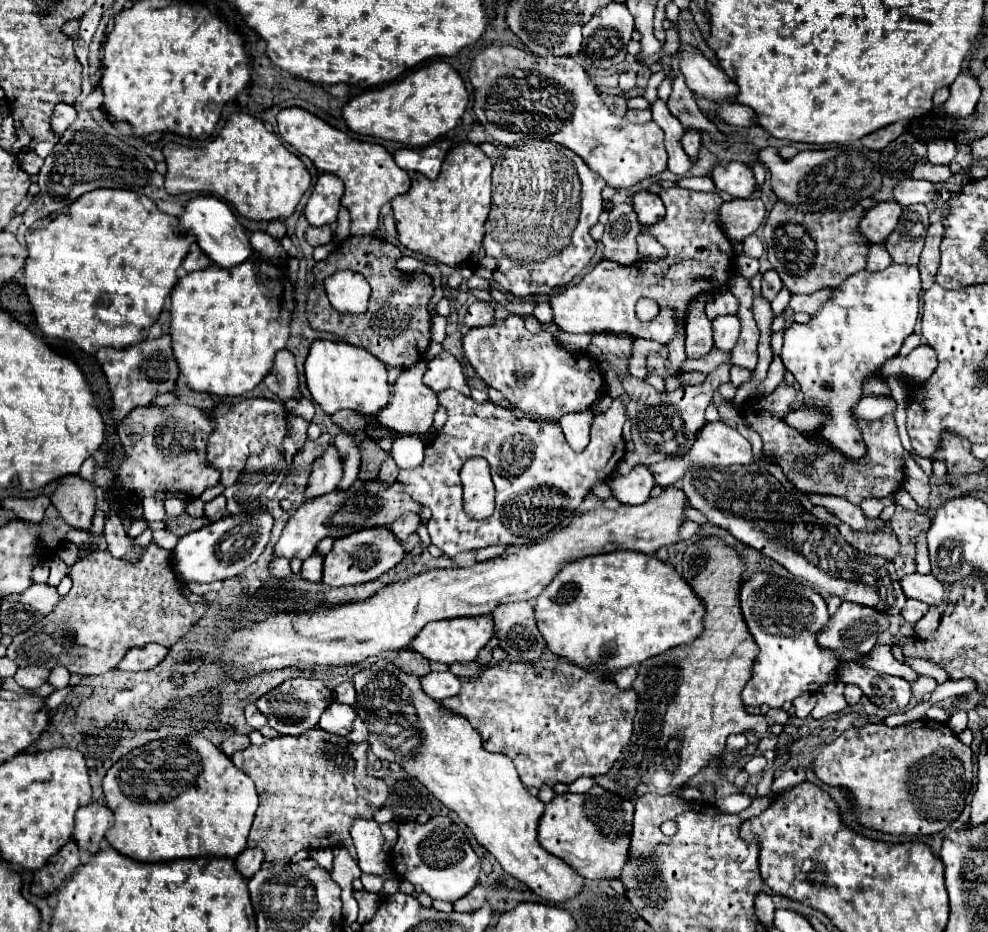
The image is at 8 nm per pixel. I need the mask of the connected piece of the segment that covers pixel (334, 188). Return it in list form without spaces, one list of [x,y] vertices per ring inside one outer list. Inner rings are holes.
[[[320,175],[308,199],[304,215],[312,227],[336,223],[344,185],[336,175]]]

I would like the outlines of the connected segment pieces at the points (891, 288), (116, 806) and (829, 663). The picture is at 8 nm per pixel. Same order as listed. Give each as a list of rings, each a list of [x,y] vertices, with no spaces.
[[[890,265],[884,271],[870,273],[858,271],[850,275],[842,285],[838,285],[829,299],[816,315],[810,317],[808,323],[790,323],[784,329],[784,347],[782,347],[782,363],[784,369],[794,375],[802,393],[806,409],[816,409],[828,413],[828,419],[818,427],[818,437],[828,443],[834,451],[842,453],[850,461],[858,461],[866,455],[866,443],[862,439],[858,419],[854,415],[856,403],[864,397],[862,385],[868,377],[878,375],[880,367],[898,355],[904,339],[914,333],[916,319],[920,313],[920,273],[918,267],[910,265]]]
[[[202,735],[158,739],[130,751],[108,769],[102,789],[104,801],[114,813],[114,825],[108,829],[106,841],[120,855],[142,863],[194,859],[206,855],[234,859],[246,847],[254,813],[258,809],[258,795],[250,777],[238,771],[232,761]]]
[[[754,571],[740,585],[740,605],[746,627],[760,651],[752,665],[752,677],[740,693],[744,705],[760,707],[766,703],[780,709],[790,705],[800,693],[816,693],[822,685],[836,679],[840,657],[834,651],[820,649],[814,637],[828,623],[826,603],[814,589],[788,577]]]

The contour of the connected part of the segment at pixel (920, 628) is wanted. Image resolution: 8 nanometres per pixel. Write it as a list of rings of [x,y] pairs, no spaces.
[[[930,607],[928,613],[916,623],[916,633],[918,633],[920,637],[928,637],[928,635],[938,627],[940,615],[942,615],[942,609],[940,609],[940,607]]]

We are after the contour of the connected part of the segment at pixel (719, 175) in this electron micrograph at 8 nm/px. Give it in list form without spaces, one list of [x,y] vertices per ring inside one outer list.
[[[744,163],[716,165],[712,171],[712,181],[720,191],[726,191],[732,197],[740,197],[740,199],[752,197],[758,189],[752,169]]]

